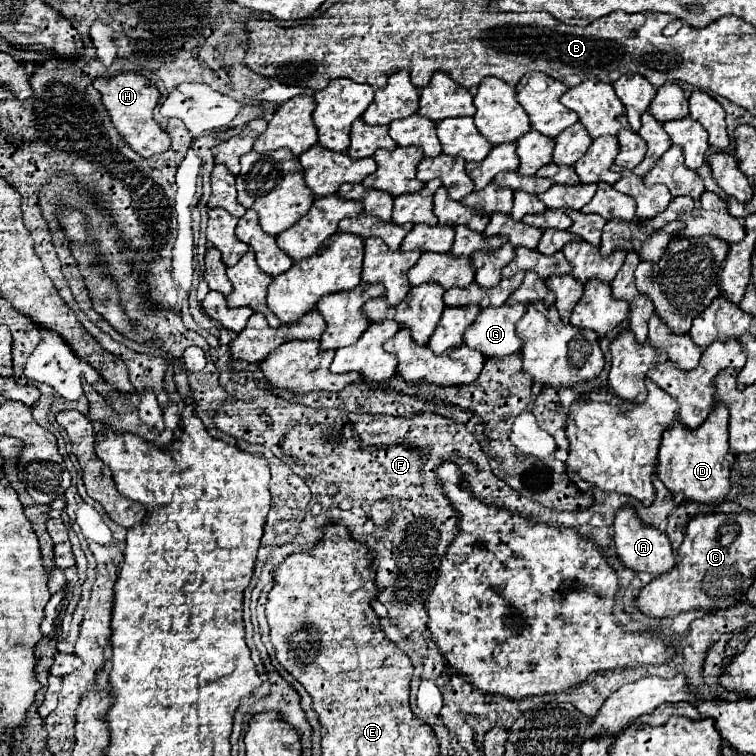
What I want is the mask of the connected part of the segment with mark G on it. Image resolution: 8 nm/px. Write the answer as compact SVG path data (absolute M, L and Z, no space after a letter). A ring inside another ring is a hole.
M502 305L498 309L480 309L478 317L466 329L466 345L482 351L486 357L506 357L520 351L516 323L526 313L524 305Z

